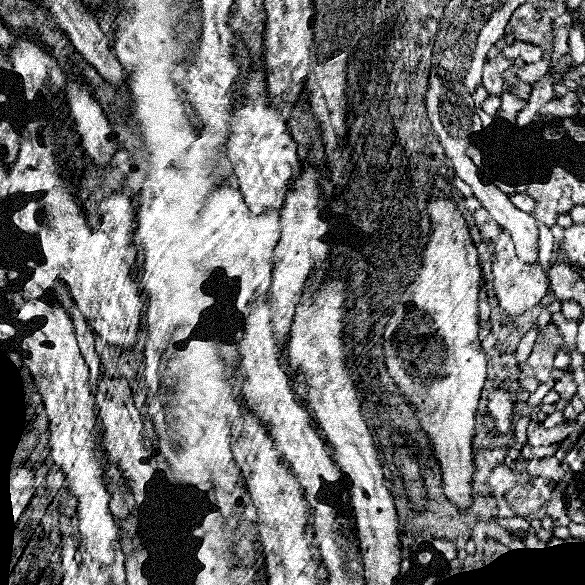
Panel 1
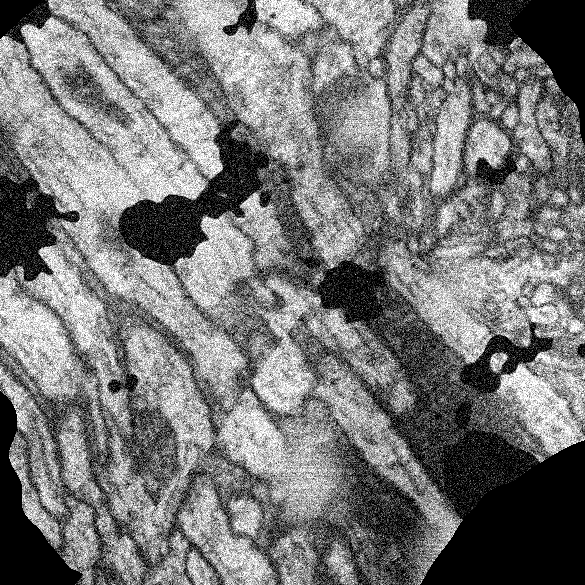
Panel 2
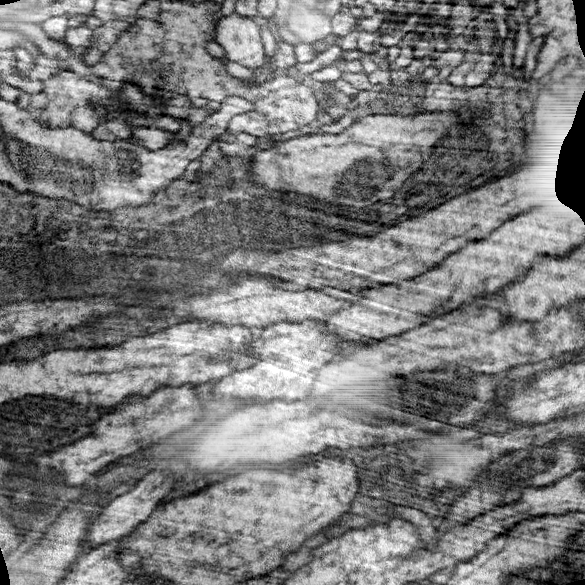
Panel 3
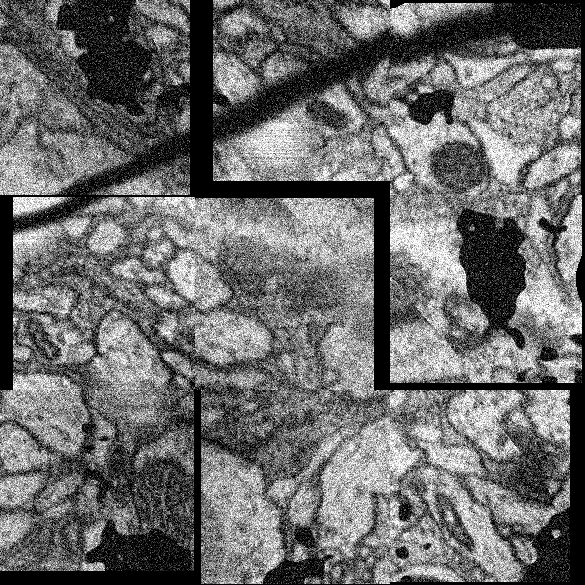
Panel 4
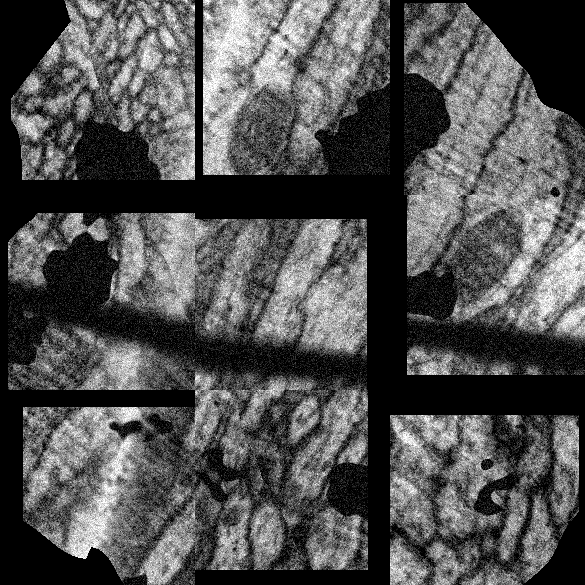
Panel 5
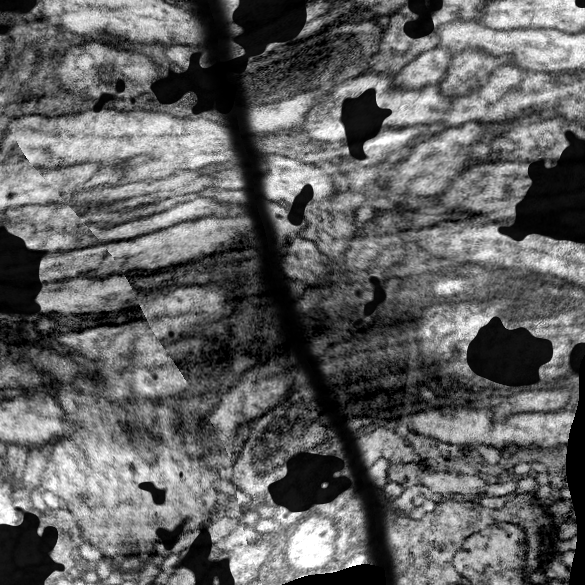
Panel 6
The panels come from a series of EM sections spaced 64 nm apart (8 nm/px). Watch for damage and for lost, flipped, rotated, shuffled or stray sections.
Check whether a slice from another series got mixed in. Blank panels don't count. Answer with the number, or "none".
4

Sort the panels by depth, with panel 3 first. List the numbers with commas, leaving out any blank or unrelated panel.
3, 1, 5, 2, 6

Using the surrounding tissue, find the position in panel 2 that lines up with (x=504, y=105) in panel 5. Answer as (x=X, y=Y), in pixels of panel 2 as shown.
(x=69, y=102)

